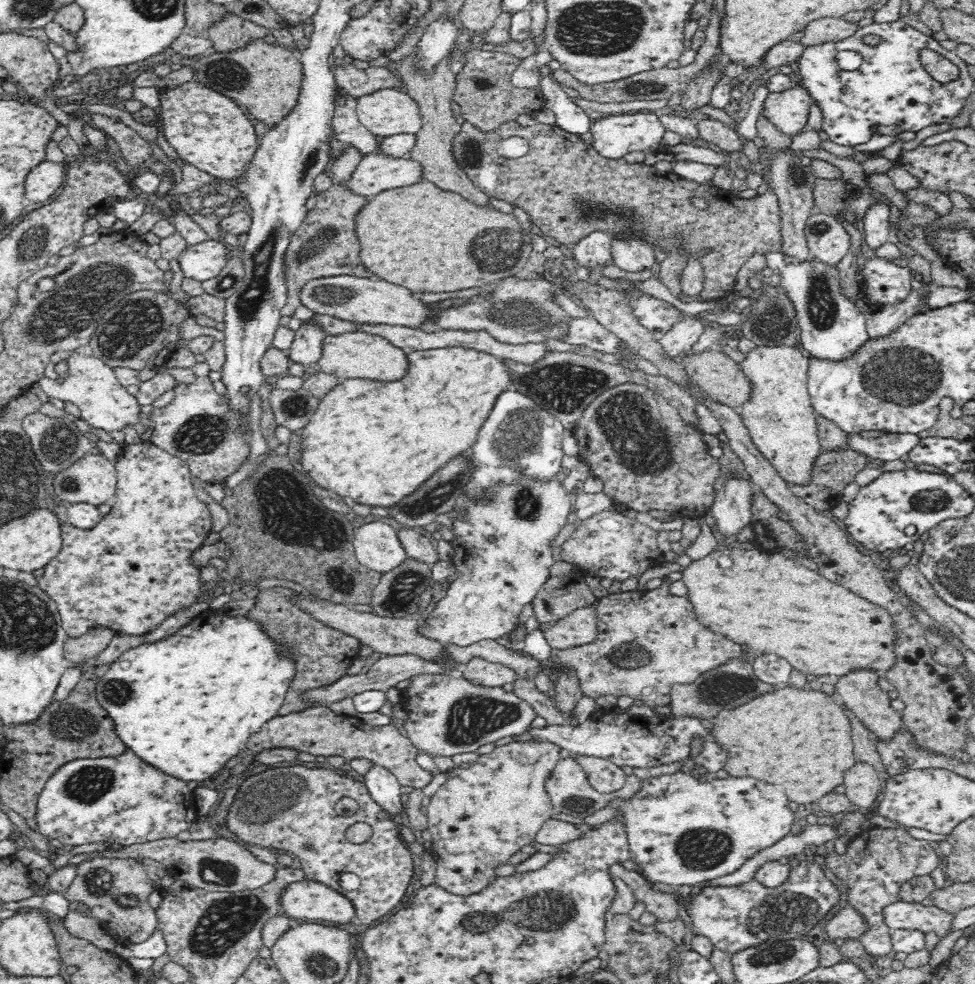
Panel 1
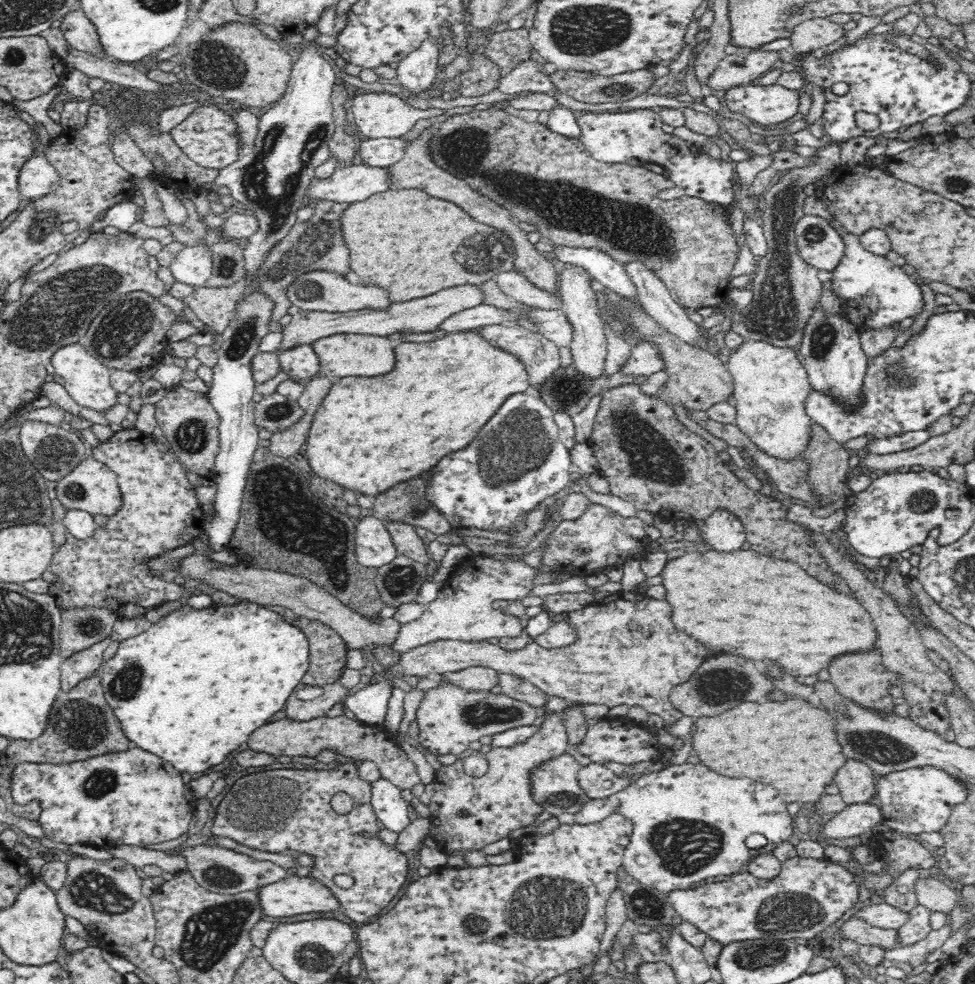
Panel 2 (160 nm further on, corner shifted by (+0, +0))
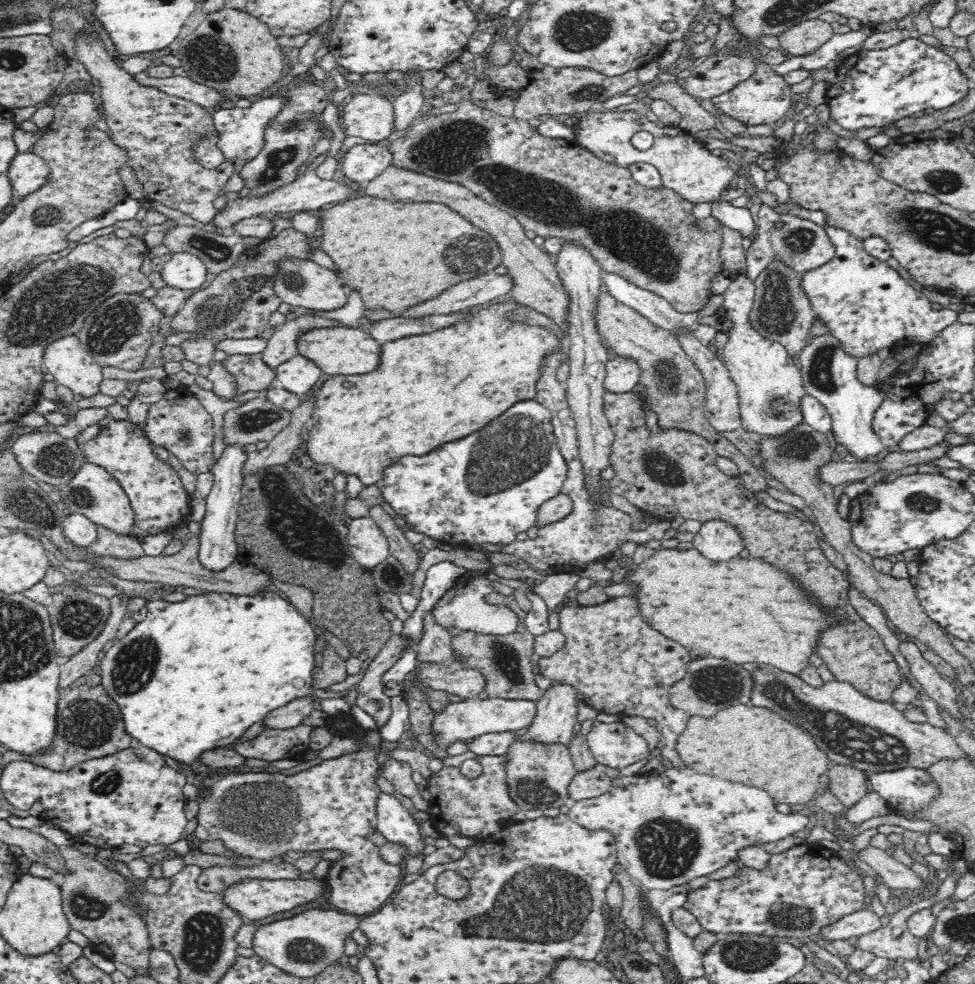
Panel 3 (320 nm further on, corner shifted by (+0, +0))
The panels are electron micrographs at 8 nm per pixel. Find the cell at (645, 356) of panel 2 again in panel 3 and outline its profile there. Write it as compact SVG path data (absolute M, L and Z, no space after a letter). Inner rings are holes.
M617 356L606 364L604 388L616 393L632 391L640 380L640 374L642 374L642 367L638 361L626 356Z

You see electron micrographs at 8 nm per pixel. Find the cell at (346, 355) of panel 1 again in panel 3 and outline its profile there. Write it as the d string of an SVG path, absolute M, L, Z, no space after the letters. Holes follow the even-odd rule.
M350 327L322 328L302 334L298 340L299 354L312 359L324 374L330 376L360 375L374 372L383 359L383 347L368 331Z

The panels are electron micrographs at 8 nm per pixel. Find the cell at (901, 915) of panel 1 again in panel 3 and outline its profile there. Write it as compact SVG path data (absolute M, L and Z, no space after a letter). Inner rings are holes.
M869 907L847 914L844 918L822 929L820 936L823 938L822 943L836 939L848 939L851 936L859 937L868 932L877 931L882 926L884 926L882 917L878 916L872 907Z

